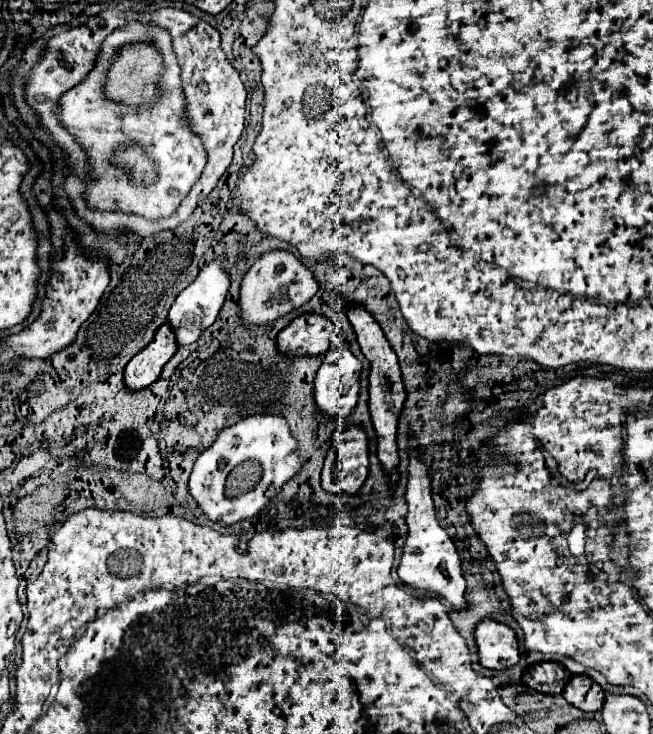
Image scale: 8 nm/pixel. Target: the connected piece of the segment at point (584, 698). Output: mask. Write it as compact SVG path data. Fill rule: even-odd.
M572 676L562 696L584 712L596 712L604 704L604 690L590 676Z

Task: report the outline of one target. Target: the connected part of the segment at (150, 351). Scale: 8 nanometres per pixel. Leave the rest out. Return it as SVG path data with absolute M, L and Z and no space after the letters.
M166 322L156 330L154 340L126 364L126 386L130 390L148 388L160 376L164 364L176 354L176 350L176 336L172 334L172 326L168 326Z

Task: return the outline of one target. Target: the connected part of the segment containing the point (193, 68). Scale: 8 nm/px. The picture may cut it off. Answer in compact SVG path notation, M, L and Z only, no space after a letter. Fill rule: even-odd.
M162 8L156 14L152 14L152 18L156 18L158 26L164 26L172 34L172 50L180 66L180 80L182 80L180 88L186 98L184 102L186 118L192 132L200 134L204 142L204 150L208 154L208 162L204 166L202 176L192 186L184 202L178 206L176 214L170 216L170 220L182 224L184 218L188 218L192 210L198 206L198 202L212 192L212 188L216 186L216 182L232 162L234 144L238 142L244 128L246 90L238 76L238 70L230 64L224 50L220 48L220 34L216 28L206 24L198 16L192 16L178 8Z

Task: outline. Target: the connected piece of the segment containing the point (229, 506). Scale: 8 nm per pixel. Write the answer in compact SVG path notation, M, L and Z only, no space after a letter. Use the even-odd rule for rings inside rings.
M256 414L256 416L248 416L248 418L240 418L240 422L236 422L236 424L232 424L232 426L230 426L230 428L224 428L224 430L222 430L222 432L220 432L220 434L218 434L218 436L216 436L216 442L214 442L214 444L212 444L212 446L210 446L210 448L208 448L208 450L204 450L204 452L202 452L202 454L200 454L200 456L198 456L198 460L196 460L196 464L194 464L194 470L192 470L192 476L190 476L190 482L188 482L188 484L190 484L190 494L192 494L192 496L194 496L194 500L196 500L196 502L198 502L198 506L200 506L200 508L202 508L202 512L204 512L204 514L206 514L206 516L208 516L208 518L210 518L210 520L214 520L214 522L220 522L220 524L224 524L224 526L230 526L230 524L234 524L234 522L240 522L240 520L244 520L244 518L252 518L252 516L254 516L254 514L258 514L258 512L260 512L260 510L262 510L262 506L264 506L264 504L266 504L266 502L268 502L268 500L270 500L270 498L274 498L274 496L276 496L276 494L278 494L278 492L280 492L280 490L282 490L282 486L284 486L284 484L286 484L286 482L288 482L288 480L292 480L292 478L294 478L294 476L296 476L296 474L298 474L298 472L300 472L300 468L302 468L302 460L300 460L300 452L298 452L298 442L296 442L296 440L294 440L294 436L292 436L292 432L290 432L290 428L288 428L288 422L286 422L286 420L284 420L284 418L280 418L280 416L272 416L272 414ZM254 460L258 460L258 462L260 462L260 464L262 464L262 470L264 470L264 474L262 474L262 472L260 472L260 468L254 468Z

